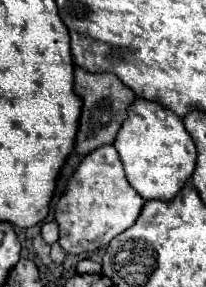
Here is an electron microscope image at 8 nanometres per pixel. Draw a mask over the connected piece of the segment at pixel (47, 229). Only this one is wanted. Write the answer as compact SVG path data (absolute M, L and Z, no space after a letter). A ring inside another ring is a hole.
M50 221L51 223L46 223L41 228L41 235L45 242L48 244L53 244L59 239L59 227L55 221Z

